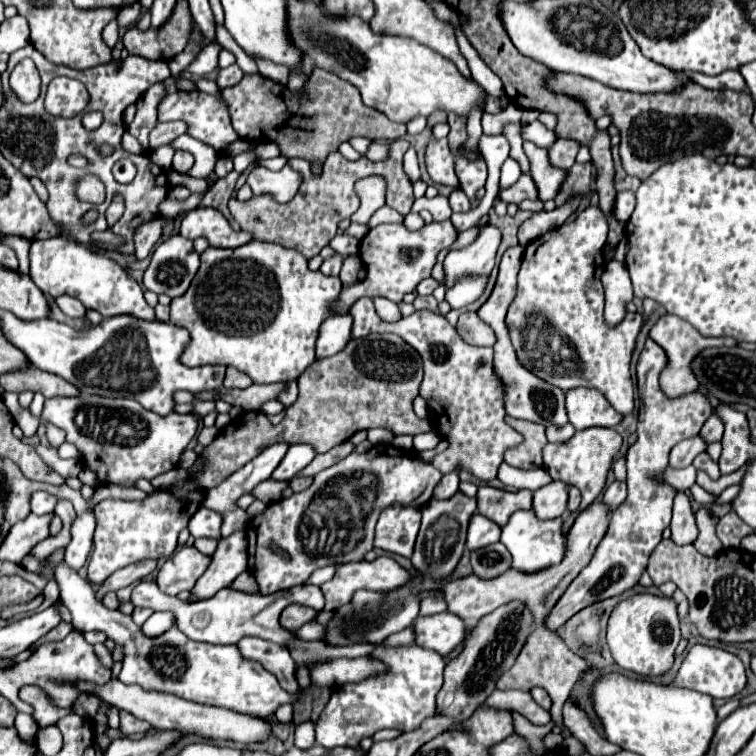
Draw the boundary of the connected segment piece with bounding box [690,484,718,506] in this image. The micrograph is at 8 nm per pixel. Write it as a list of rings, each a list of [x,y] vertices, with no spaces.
[[[694,484],[690,488],[691,497],[694,498],[698,503],[700,503],[702,506],[710,505],[711,503],[715,502],[718,496],[713,496],[709,493],[707,493],[703,488],[701,488],[699,485]]]

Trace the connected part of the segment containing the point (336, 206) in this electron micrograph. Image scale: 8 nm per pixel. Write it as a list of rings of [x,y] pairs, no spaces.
[[[403,138],[393,140],[389,144],[389,156],[381,162],[371,162],[367,158],[347,160],[339,152],[331,152],[323,164],[323,174],[317,178],[311,174],[307,160],[291,158],[289,166],[295,170],[301,170],[303,186],[299,188],[297,196],[287,206],[275,206],[275,202],[271,202],[271,198],[255,198],[253,196],[249,202],[239,202],[239,200],[231,198],[229,200],[231,216],[239,222],[241,230],[255,234],[255,240],[293,248],[293,250],[301,252],[305,258],[313,258],[337,234],[337,224],[343,218],[349,218],[359,208],[359,196],[355,194],[355,182],[361,178],[367,178],[371,174],[379,174],[381,178],[385,178],[385,182],[387,182],[385,204],[403,216],[409,214],[415,196],[413,196],[413,186],[407,182],[407,176],[403,174],[403,166],[401,166],[403,154],[407,148],[409,148],[407,140],[403,140]]]

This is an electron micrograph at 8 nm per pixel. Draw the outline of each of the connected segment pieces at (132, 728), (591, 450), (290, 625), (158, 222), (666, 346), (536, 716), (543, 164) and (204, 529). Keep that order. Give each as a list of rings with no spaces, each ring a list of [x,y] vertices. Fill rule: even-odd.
[[[121,710],[121,724],[119,724],[119,730],[125,734],[125,736],[133,736],[133,734],[143,734],[147,730],[151,730],[151,724],[143,722],[143,720],[137,720],[137,718],[131,718],[131,714],[123,714]]]
[[[603,428],[581,430],[581,432],[575,432],[575,436],[567,442],[561,442],[561,444],[547,442],[543,446],[543,466],[549,472],[549,476],[553,480],[561,480],[561,482],[577,486],[581,490],[581,506],[575,512],[569,512],[563,516],[565,546],[567,546],[567,534],[569,534],[575,518],[579,516],[579,512],[583,512],[601,494],[605,480],[607,480],[607,472],[613,464],[615,454],[619,452],[619,448],[621,448],[621,436],[615,430],[603,430]]]
[[[289,604],[285,610],[283,610],[283,614],[281,614],[281,618],[279,618],[279,622],[281,622],[281,626],[283,628],[287,628],[287,630],[291,630],[291,632],[295,632],[299,626],[303,626],[305,622],[311,622],[313,618],[315,618],[315,610],[313,608],[309,608],[309,606],[301,606],[301,604]]]
[[[155,218],[155,220],[137,228],[137,232],[135,232],[135,256],[139,260],[147,258],[149,252],[153,250],[153,246],[159,242],[159,238],[163,236],[163,224],[165,224],[163,218]]]
[[[663,316],[653,328],[651,328],[651,338],[665,350],[667,354],[667,366],[663,368],[661,376],[659,376],[659,384],[663,388],[663,392],[667,394],[667,398],[681,398],[685,394],[691,394],[697,390],[697,382],[695,376],[691,374],[691,358],[695,358],[695,354],[703,348],[715,348],[715,346],[737,346],[735,338],[705,338],[701,336],[691,324],[683,322],[677,316]]]
[[[495,690],[485,700],[485,706],[491,708],[507,708],[511,712],[523,714],[531,724],[547,724],[551,720],[551,714],[543,710],[529,692],[523,690]]]
[[[531,142],[523,143],[524,152],[530,163],[530,175],[537,188],[537,196],[541,200],[551,200],[555,198],[561,182],[565,180],[565,170],[553,168],[547,158],[547,150],[539,148]]]
[[[201,506],[199,514],[193,514],[193,518],[189,520],[189,532],[193,538],[221,540],[221,524],[223,524],[221,512]]]

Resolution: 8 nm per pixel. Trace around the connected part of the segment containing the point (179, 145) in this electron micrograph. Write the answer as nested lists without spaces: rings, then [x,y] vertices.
[[[187,134],[175,138],[169,146],[173,150],[187,150],[187,152],[191,152],[195,156],[195,164],[193,164],[193,168],[189,172],[193,178],[207,178],[213,172],[215,162],[217,162],[217,152],[211,146],[195,140],[195,138],[187,136]]]

